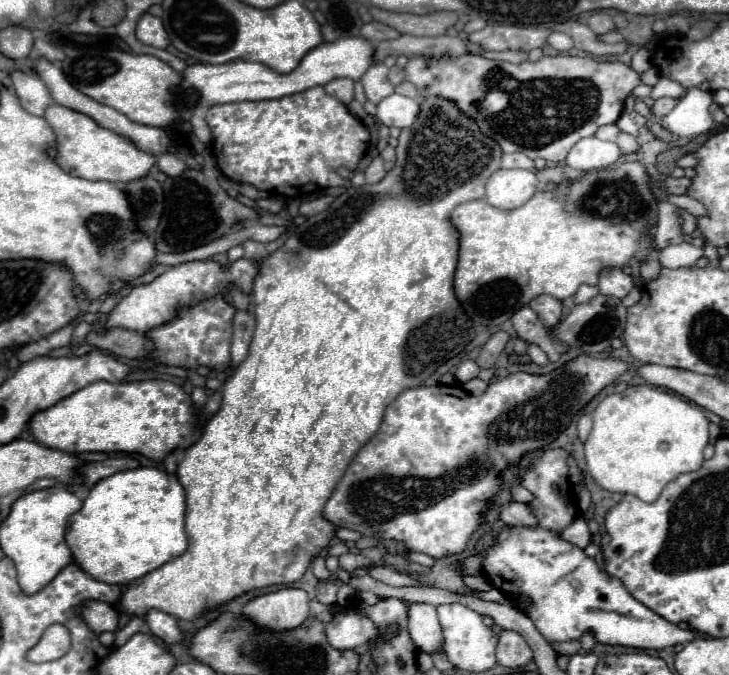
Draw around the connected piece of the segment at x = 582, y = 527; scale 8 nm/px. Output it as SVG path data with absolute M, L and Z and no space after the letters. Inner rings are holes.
M576 518L570 526L566 526L560 534L558 534L562 540L578 546L578 548L586 548L590 544L590 530L588 530L588 524L584 518Z

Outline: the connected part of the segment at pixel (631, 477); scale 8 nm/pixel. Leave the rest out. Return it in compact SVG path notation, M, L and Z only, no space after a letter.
M648 384L630 386L622 394L606 396L598 408L592 412L592 432L584 444L586 452L586 470L594 482L608 490L620 494L634 494L644 502L654 502L662 488L684 472L694 472L704 462L704 448L708 444L708 418L702 408L664 390L658 390Z

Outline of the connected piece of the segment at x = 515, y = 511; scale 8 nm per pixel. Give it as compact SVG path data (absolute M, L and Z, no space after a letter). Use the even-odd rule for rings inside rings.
M512 502L512 504L504 506L500 518L508 526L526 526L526 528L538 526L538 520L536 520L534 512L528 508L528 504L520 504L520 502Z

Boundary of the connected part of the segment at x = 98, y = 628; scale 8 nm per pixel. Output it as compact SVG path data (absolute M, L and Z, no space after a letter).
M90 600L80 608L84 620L88 622L88 626L100 634L100 632L114 632L118 628L118 612L112 604L106 602L98 602L98 600Z

